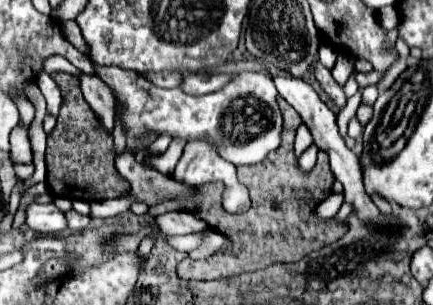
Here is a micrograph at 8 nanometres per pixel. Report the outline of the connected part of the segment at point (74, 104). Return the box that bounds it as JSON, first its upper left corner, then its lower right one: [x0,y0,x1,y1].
[47,73,131,201]

